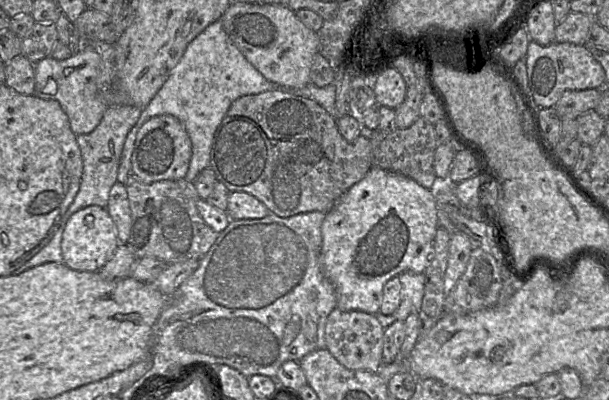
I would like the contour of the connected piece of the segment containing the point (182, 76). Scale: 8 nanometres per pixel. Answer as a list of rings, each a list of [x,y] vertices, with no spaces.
[[[221,20],[211,23],[189,43],[178,64],[160,90],[142,109],[137,123],[127,134],[118,168],[117,181],[125,184],[132,174],[131,157],[141,126],[152,117],[168,114],[176,117],[182,123],[190,137],[192,155],[184,178],[193,182],[203,169],[210,167],[213,138],[231,104],[241,96],[273,90],[312,99],[334,119],[337,119],[334,80],[325,87],[317,87],[311,82],[301,88],[287,88],[273,83],[267,80],[234,45],[225,32]]]

